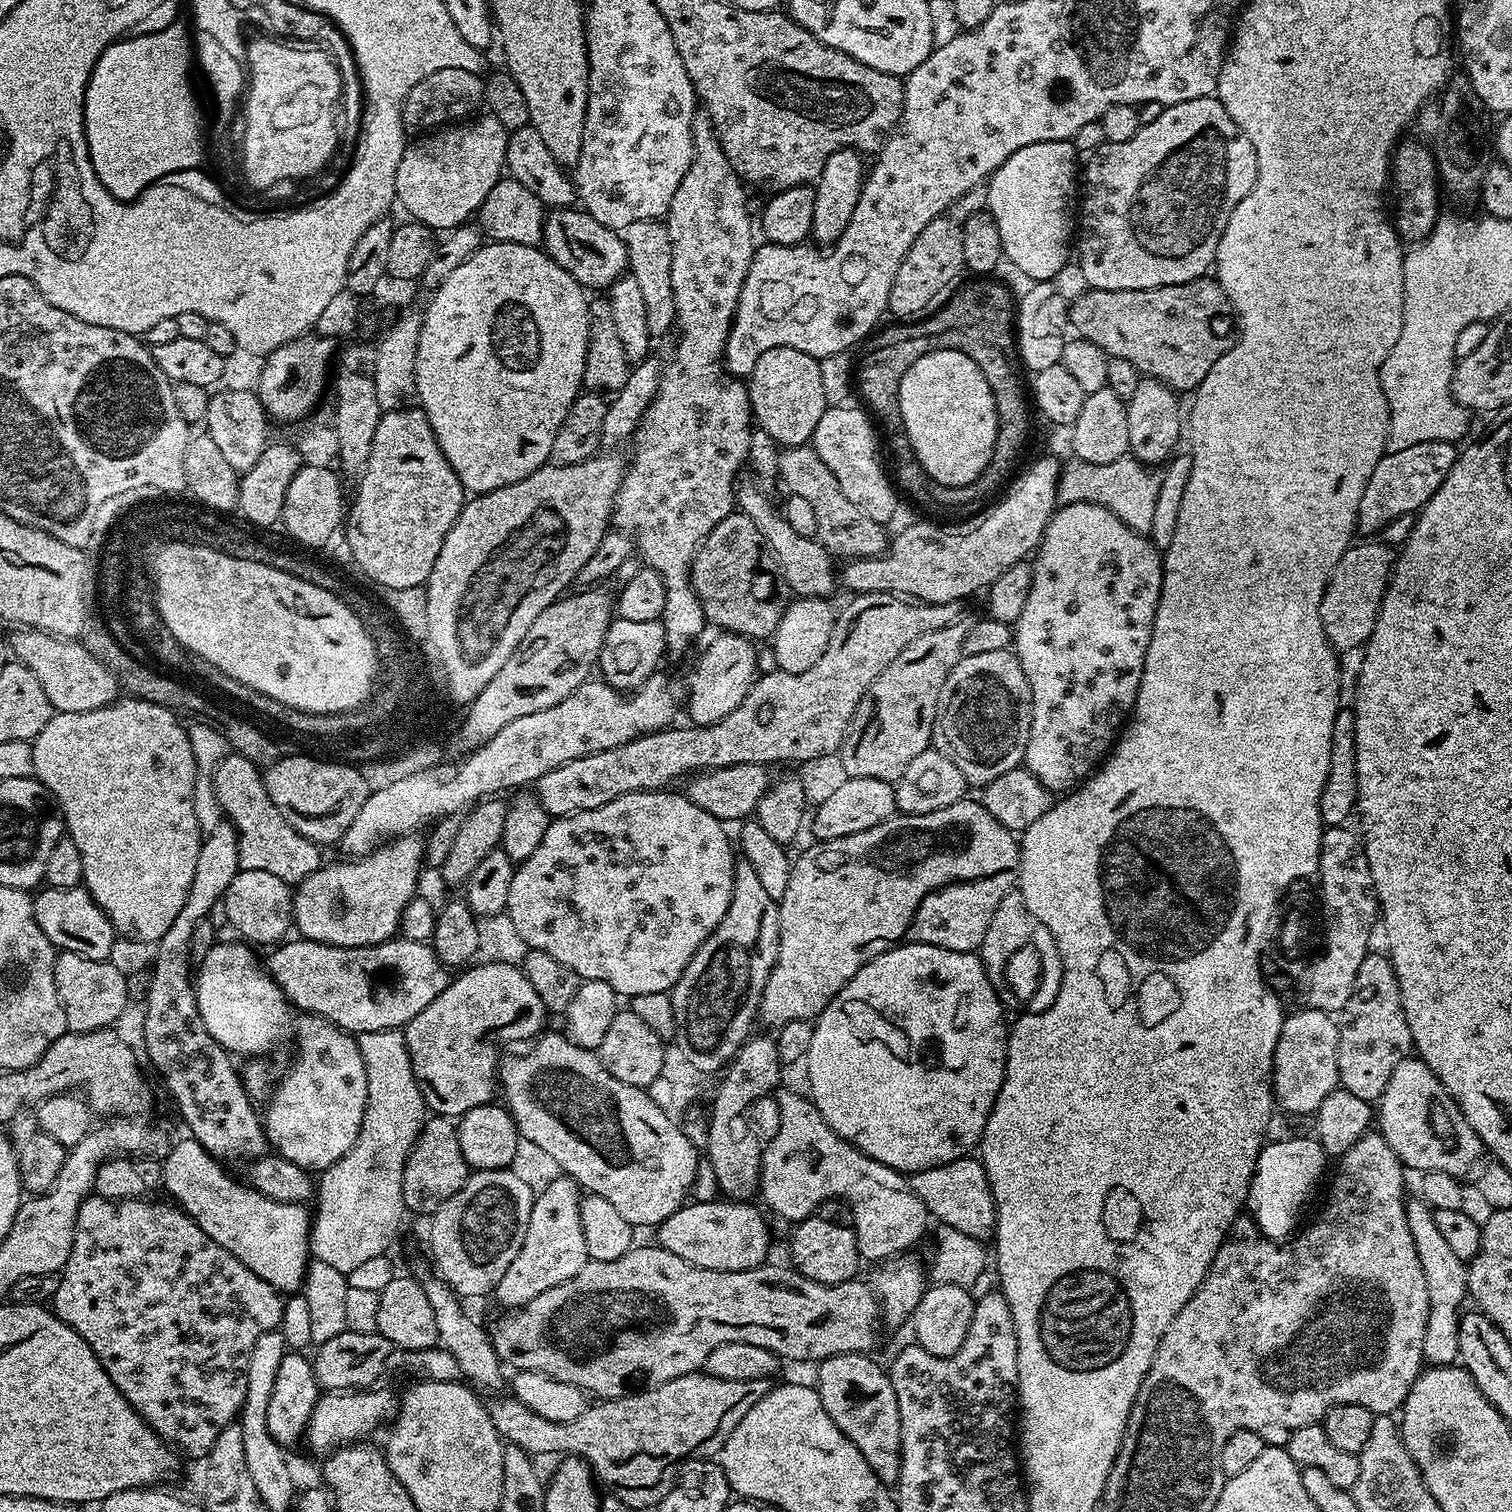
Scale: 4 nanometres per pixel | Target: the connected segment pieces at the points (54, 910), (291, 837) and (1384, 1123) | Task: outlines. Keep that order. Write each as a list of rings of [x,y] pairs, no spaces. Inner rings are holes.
[[[41,887],[32,901],[34,918],[42,926],[42,934],[60,952],[73,952],[82,958],[108,960],[112,948],[117,947],[118,933],[110,918],[94,902],[87,888],[49,888]]]
[[[230,754],[217,767],[211,777],[212,788],[216,791],[216,800],[220,803],[220,808],[225,817],[231,820],[236,827],[238,842],[240,843],[240,866],[243,870],[266,870],[266,874],[274,874],[274,878],[282,878],[289,886],[295,886],[310,874],[314,874],[322,866],[320,860],[321,849],[313,840],[308,840],[282,814],[278,814],[278,806],[270,802],[270,794],[264,785],[264,778],[261,769],[251,764],[245,756]]]
[[[1406,1058],[1398,1062],[1398,1066],[1394,1066],[1394,1074],[1390,1074],[1390,1082],[1386,1082],[1386,1090],[1378,1101],[1378,1131],[1386,1138],[1390,1150],[1394,1150],[1405,1169],[1417,1168],[1417,1173],[1420,1174],[1442,1170],[1451,1176],[1464,1178],[1474,1166],[1474,1162],[1481,1159],[1486,1152],[1478,1134],[1474,1134],[1474,1126],[1466,1122],[1454,1098],[1450,1098],[1450,1094],[1432,1073],[1430,1066],[1426,1066],[1426,1062],[1419,1058]]]

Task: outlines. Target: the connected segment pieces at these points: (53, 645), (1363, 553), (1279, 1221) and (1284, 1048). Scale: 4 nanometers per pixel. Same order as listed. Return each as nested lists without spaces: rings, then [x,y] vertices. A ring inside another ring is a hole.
[[[23,626],[13,632],[16,633],[8,640],[16,655],[13,657],[34,670],[56,712],[89,712],[105,708],[117,699],[116,676],[109,668],[102,666],[102,662],[98,662],[98,658],[94,658],[94,654],[90,654],[90,650],[86,650],[79,639],[52,636],[48,632]]]
[[[1383,542],[1360,543],[1364,544],[1353,543],[1342,554],[1342,558],[1338,558],[1338,566],[1334,566],[1326,590],[1322,594],[1322,630],[1340,654],[1345,654],[1344,652],[1350,651],[1351,648],[1363,649],[1368,643],[1397,558],[1397,553]]]
[[[1314,1138],[1296,1139],[1265,1143],[1248,1187],[1247,1215],[1252,1217],[1252,1221],[1259,1226],[1260,1233],[1268,1240],[1284,1242],[1297,1231],[1300,1211],[1311,1198],[1312,1191],[1324,1172],[1326,1157],[1322,1146]]]
[[[1307,1006],[1301,1007],[1301,1009],[1301,1012],[1289,1011],[1282,1022],[1282,1030],[1278,1034],[1278,1042],[1272,1059],[1272,1095],[1275,1103],[1285,1113],[1291,1114],[1293,1117],[1295,1117],[1294,1115],[1311,1117],[1318,1110],[1318,1106],[1322,1106],[1322,1102],[1340,1083],[1338,1074],[1340,1026],[1337,1017],[1331,1012],[1323,1012]]]

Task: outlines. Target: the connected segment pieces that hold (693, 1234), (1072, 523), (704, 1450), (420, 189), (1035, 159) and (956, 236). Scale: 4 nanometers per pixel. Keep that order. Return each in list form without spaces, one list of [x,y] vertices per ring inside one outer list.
[[[724,1198],[701,1204],[685,1203],[659,1224],[659,1247],[706,1270],[741,1272],[758,1268],[769,1259],[768,1224],[754,1205],[752,1202],[729,1202]]]
[[[1074,502],[1057,507],[1048,519],[1048,525],[1044,527],[1044,537],[1040,539],[1040,546],[1032,564],[1030,598],[1026,598],[1026,606],[1014,625],[1014,651],[1020,659],[1020,665],[1030,682],[1032,691],[1030,738],[1026,742],[1022,764],[1030,774],[1034,774],[1034,778],[1038,778],[1038,782],[1042,782],[1042,786],[1049,792],[1064,794],[1087,780],[1097,765],[1105,759],[1122,725],[1129,719],[1132,707],[1136,704],[1138,686],[1142,682],[1142,670],[1146,662],[1146,650],[1150,646],[1150,634],[1154,626],[1154,614],[1158,610],[1163,577],[1164,561],[1161,549],[1156,548],[1145,533],[1135,532],[1130,526],[1126,526],[1126,522],[1122,522],[1118,514],[1106,510],[1106,506],[1098,506],[1090,502]]]
[[[701,1370],[679,1376],[670,1382],[662,1382],[656,1388],[633,1392],[630,1396],[600,1400],[582,1414],[578,1414],[574,1422],[550,1422],[548,1418],[542,1418],[542,1414],[534,1414],[530,1406],[522,1406],[522,1402],[518,1402],[511,1394],[489,1399],[486,1407],[496,1427],[496,1433],[508,1444],[518,1446],[533,1458],[541,1458],[540,1456],[546,1455],[547,1452],[564,1452],[560,1454],[578,1456],[592,1467],[597,1481],[603,1487],[605,1484],[611,1495],[626,1502],[626,1506],[634,1510],[652,1510],[676,1483],[680,1465],[688,1460],[707,1460],[715,1457],[723,1448],[726,1438],[730,1438],[734,1426],[742,1422],[750,1406],[760,1401],[767,1394],[769,1387],[768,1380],[727,1380],[714,1378]]]
[[[491,114],[483,115],[417,135],[405,147],[402,162],[398,162],[396,171],[396,200],[412,215],[409,217],[415,223],[433,230],[447,230],[458,224],[469,223],[479,213],[486,194],[490,194],[490,190],[494,190],[496,183],[505,175],[509,129],[504,128],[502,122]]]
[[[1071,140],[1034,142],[1030,146],[1022,146],[1022,150],[1018,150],[1014,154],[1010,154],[1010,158],[1006,158],[1006,162],[1002,162],[1000,169],[997,170],[997,172],[993,172],[990,179],[987,181],[986,185],[989,192],[987,211],[991,212],[994,222],[998,222],[998,234],[1002,234],[1004,255],[1008,256],[1023,273],[1028,274],[1034,281],[1055,281],[1059,271],[1070,263],[1068,247],[1070,247],[1071,244],[1073,247],[1074,229],[1078,224],[1078,164],[1076,168],[1076,159],[1078,159],[1078,153]]]
[[[941,214],[929,222],[926,230],[914,238],[914,246],[904,255],[902,266],[898,266],[898,274],[894,278],[894,286],[890,286],[888,312],[896,315],[900,320],[916,320],[919,316],[928,316],[931,312],[939,313],[941,308],[960,288],[965,279],[964,255],[962,254],[962,227],[959,223]]]

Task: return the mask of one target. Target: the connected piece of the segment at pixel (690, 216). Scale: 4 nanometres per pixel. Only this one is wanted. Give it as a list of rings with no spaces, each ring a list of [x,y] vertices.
[[[697,111],[692,118],[692,161],[688,167],[688,172],[678,186],[678,190],[674,190],[674,198],[670,202],[666,217],[668,233],[670,234],[670,286],[674,288],[674,306],[676,307],[674,328],[677,333],[680,331],[680,337],[676,340],[676,353],[673,354],[672,360],[670,356],[670,359],[665,363],[663,374],[660,375],[660,385],[656,390],[656,396],[653,397],[644,412],[644,416],[640,419],[640,424],[636,427],[636,435],[630,444],[632,460],[630,456],[624,469],[624,477],[616,495],[616,504],[612,507],[611,519],[611,523],[617,529],[631,530],[634,533],[635,551],[641,557],[643,563],[647,567],[653,568],[658,574],[662,574],[662,582],[666,582],[666,606],[664,607],[662,623],[666,634],[666,642],[668,643],[667,651],[671,655],[673,652],[676,656],[682,655],[691,646],[692,639],[703,628],[706,628],[704,611],[700,605],[698,594],[692,585],[692,560],[696,557],[696,549],[700,547],[700,542],[706,538],[706,534],[710,534],[710,530],[714,530],[714,526],[718,526],[718,522],[722,522],[722,518],[729,516],[736,508],[736,489],[738,487],[736,475],[739,474],[740,467],[745,467],[749,463],[748,451],[750,450],[751,434],[754,429],[754,417],[750,406],[750,398],[748,397],[747,383],[743,379],[733,378],[729,375],[724,363],[724,347],[732,329],[732,320],[736,316],[736,303],[742,294],[742,282],[750,270],[750,262],[754,251],[754,243],[752,244],[754,216],[748,213],[748,196],[744,191],[746,191],[746,185],[734,170],[734,166],[730,166],[730,158],[726,158],[707,112]]]

